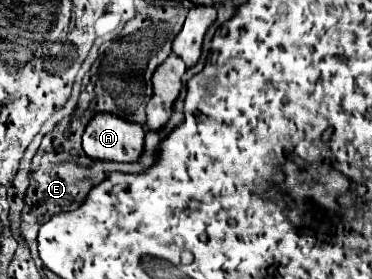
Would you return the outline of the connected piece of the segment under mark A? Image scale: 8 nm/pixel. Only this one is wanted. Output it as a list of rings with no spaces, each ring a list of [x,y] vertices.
[[[97,113],[83,133],[83,151],[91,159],[135,161],[143,151],[143,135],[139,123],[127,123],[127,119],[111,113]]]

